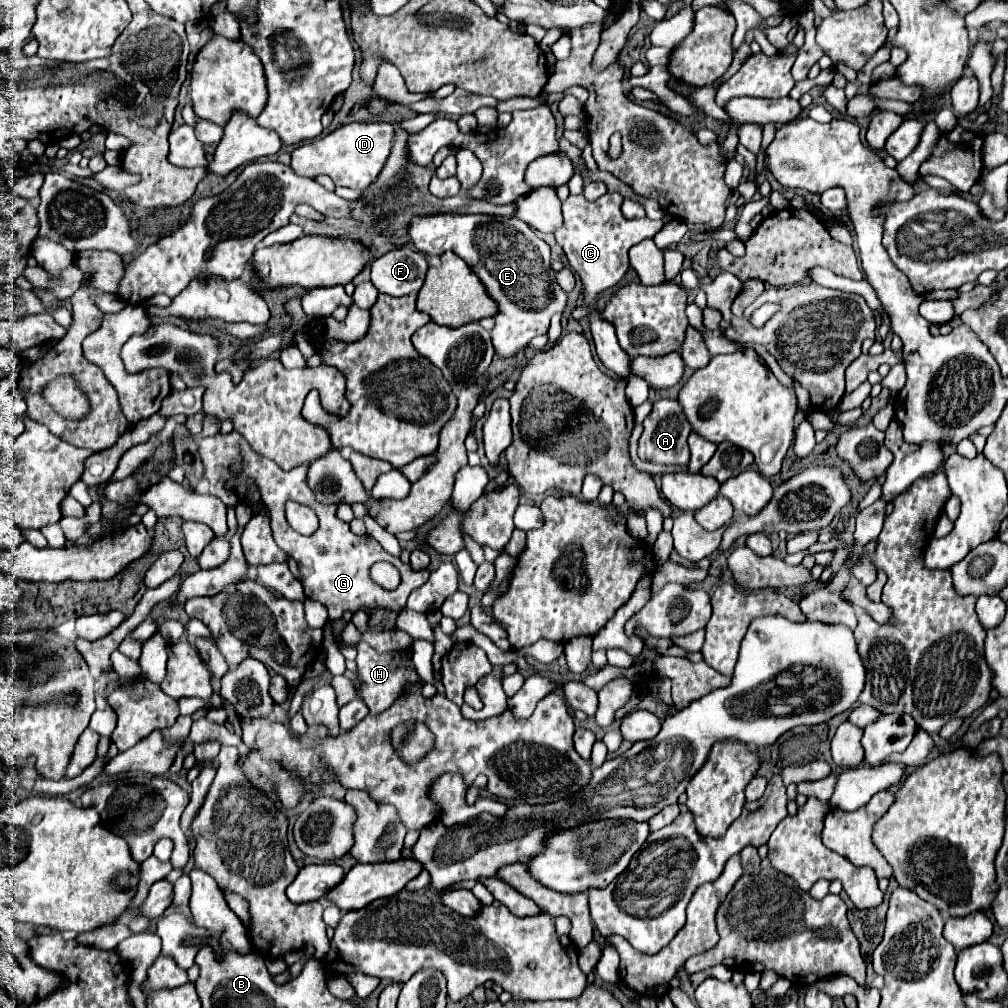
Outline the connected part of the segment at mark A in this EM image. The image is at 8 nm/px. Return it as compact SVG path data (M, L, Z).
M660 399L654 403L652 413L644 421L644 433L640 439L642 441L642 455L648 455L648 461L652 463L672 463L672 465L688 465L690 459L690 449L688 449L688 435L692 427L680 407L678 401L674 399Z

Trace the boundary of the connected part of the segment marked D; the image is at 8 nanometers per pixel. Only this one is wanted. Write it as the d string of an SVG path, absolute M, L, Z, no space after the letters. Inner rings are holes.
M350 123L326 137L300 145L292 151L292 169L302 177L328 175L336 187L366 189L382 171L394 139L394 127L388 123Z

